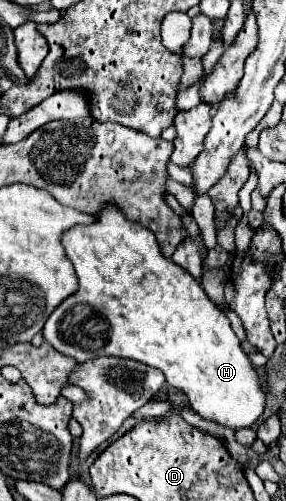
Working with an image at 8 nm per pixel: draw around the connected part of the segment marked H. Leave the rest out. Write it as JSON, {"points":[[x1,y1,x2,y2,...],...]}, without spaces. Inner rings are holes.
{"points":[[106,206,98,214,98,222,74,226,64,232,62,244,66,256,76,268,80,288,46,320,42,334,48,344,80,364,98,356,122,356,158,368,170,386,188,396,190,408,198,416,220,426,240,430,250,428,260,418,266,404,262,380,250,358,242,352,240,340,230,328,228,316,206,296,198,280,162,256,158,242,146,228,128,222,118,208]]}

